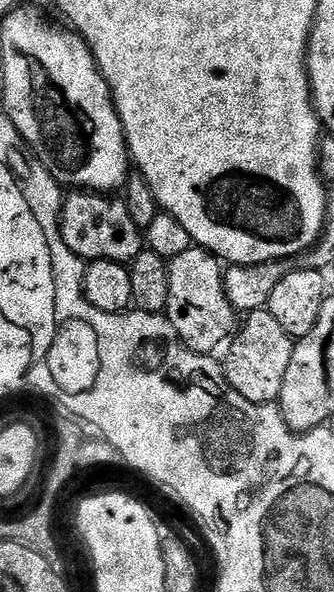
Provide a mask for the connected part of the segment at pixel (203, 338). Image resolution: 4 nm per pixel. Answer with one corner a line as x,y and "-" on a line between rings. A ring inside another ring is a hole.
187,250
182,252
182,256
174,256
168,262
168,279
170,296
166,317
180,338
180,343
195,354
211,355
216,352
212,350
218,349
220,345
223,347
237,329
238,311
232,307
224,287
221,259
209,250

